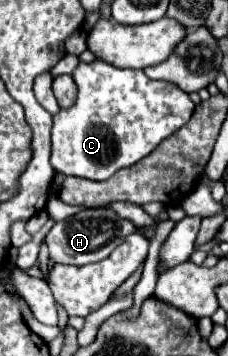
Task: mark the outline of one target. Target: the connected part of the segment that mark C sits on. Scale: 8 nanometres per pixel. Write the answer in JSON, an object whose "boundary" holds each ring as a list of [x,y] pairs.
{"boundary":[[[93,60],[89,64],[81,62],[71,76],[79,90],[77,100],[71,108],[59,110],[53,116],[53,130],[51,130],[51,166],[55,172],[63,176],[107,180],[117,170],[129,168],[141,158],[145,158],[149,152],[153,152],[153,148],[159,142],[163,142],[175,130],[187,124],[195,110],[195,104],[191,102],[189,94],[181,92],[177,86],[169,82],[149,80],[143,74],[143,70],[123,70],[101,60]]]}

